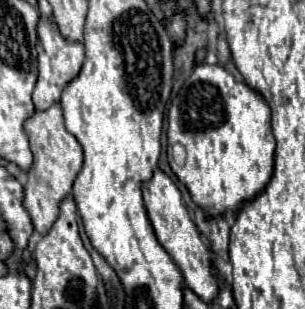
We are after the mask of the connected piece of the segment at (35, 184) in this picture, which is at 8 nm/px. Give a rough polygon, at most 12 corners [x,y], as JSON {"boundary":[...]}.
{"boundary":[[59,104],[25,122],[23,206],[47,234],[83,166]]}

